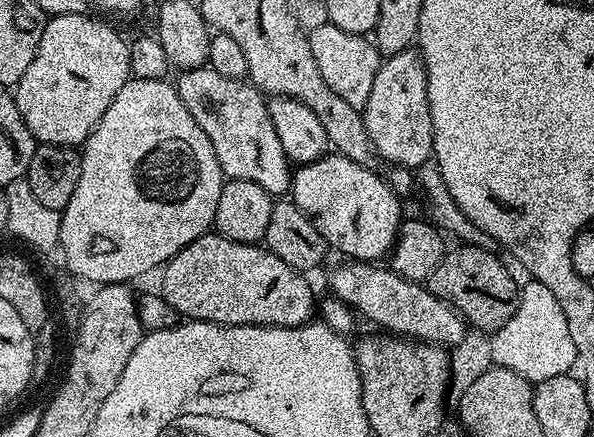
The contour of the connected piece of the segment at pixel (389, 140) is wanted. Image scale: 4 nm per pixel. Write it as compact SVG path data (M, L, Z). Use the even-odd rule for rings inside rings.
M411 47L385 58L372 79L372 95L360 111L362 122L374 144L374 152L394 167L416 171L434 152L432 111L428 107L428 79L422 54Z

